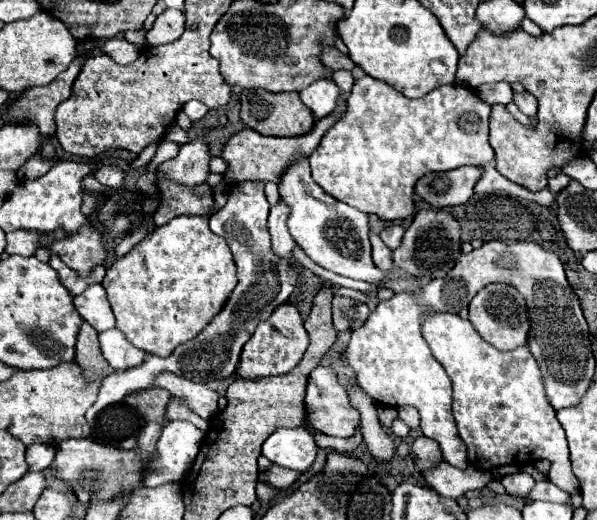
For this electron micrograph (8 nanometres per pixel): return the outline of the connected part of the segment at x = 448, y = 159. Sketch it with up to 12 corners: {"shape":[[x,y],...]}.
{"shape":[[366,75],[308,157],[332,197],[404,221],[416,181],[488,165],[492,107]]}

